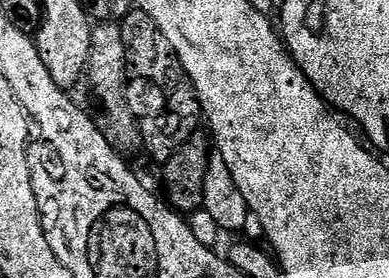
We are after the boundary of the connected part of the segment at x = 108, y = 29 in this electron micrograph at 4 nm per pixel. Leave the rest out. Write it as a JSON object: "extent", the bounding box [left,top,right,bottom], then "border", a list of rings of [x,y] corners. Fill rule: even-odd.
{"extent":[87,21,141,150],"border":[[[103,21],[93,25],[91,31],[91,51],[87,66],[87,81],[93,84],[93,93],[101,104],[101,113],[105,116],[103,132],[118,150],[138,148],[141,145],[141,132],[137,130],[137,121],[131,115],[131,107],[125,98],[127,66],[121,26],[115,21]]]}

